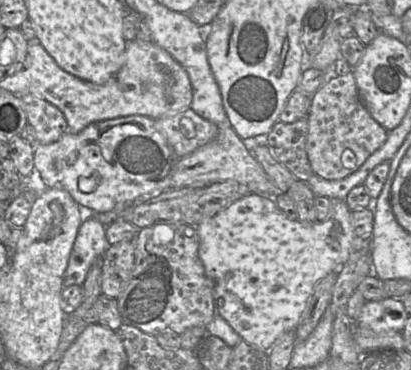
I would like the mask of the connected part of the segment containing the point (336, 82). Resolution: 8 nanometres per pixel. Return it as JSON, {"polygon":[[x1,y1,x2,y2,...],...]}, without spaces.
{"polygon":[[352,67,346,75,328,79,312,94,307,121,309,163,314,174,327,180,343,179,357,171,384,144,388,134,363,105]]}

